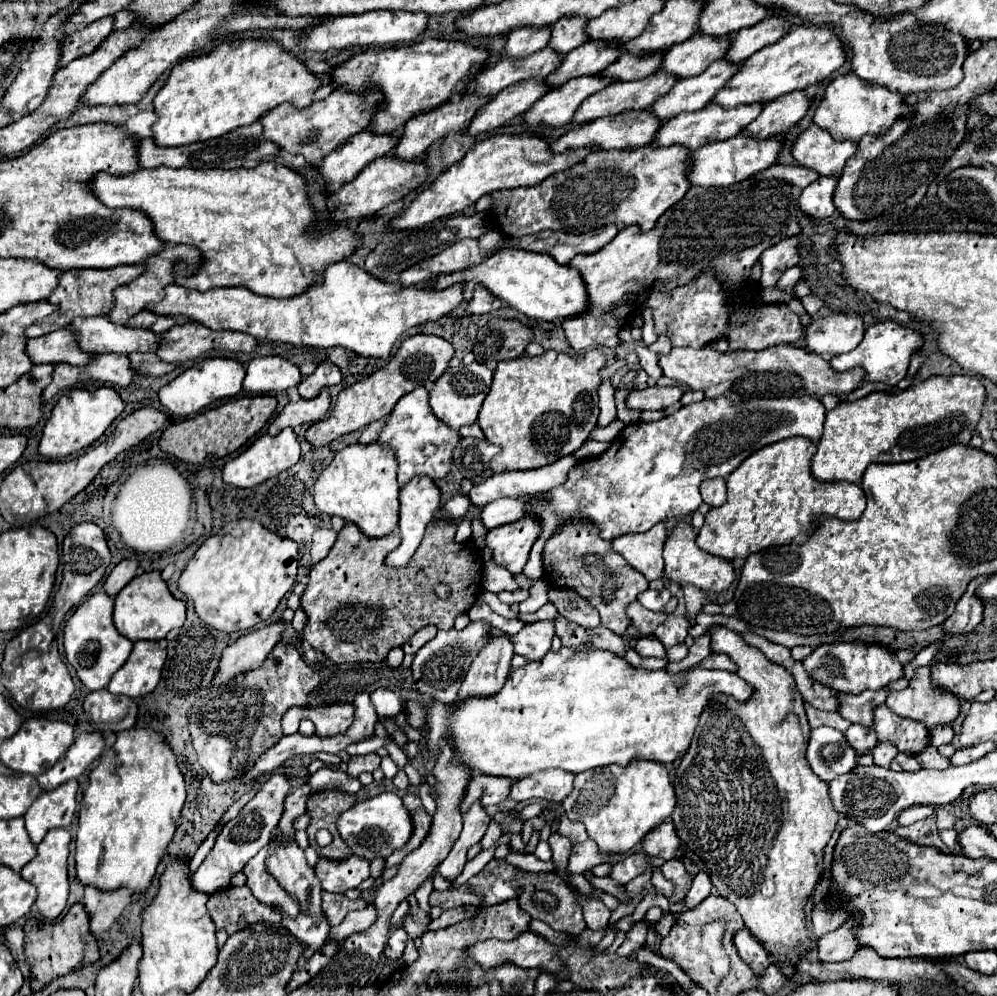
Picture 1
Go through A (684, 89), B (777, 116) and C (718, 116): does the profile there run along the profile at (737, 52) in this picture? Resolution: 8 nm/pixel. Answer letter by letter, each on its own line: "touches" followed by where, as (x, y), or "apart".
A: touches (731, 60)
B: apart
C: apart

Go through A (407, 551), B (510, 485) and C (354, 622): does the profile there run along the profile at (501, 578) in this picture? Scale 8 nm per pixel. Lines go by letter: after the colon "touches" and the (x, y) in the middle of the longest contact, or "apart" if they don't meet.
A: apart
B: apart
C: touches (482, 574)

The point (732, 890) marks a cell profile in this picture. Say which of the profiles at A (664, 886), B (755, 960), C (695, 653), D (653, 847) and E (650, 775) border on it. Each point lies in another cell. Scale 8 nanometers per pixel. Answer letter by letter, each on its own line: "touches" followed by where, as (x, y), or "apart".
A: apart
B: touches (759, 943)
C: touches (711, 640)
D: touches (675, 831)
E: touches (675, 798)

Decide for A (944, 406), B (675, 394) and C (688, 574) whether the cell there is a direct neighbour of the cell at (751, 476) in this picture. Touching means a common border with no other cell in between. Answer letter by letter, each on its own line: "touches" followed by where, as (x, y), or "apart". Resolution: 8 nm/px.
A: touches (826, 481)
B: apart
C: touches (709, 552)

